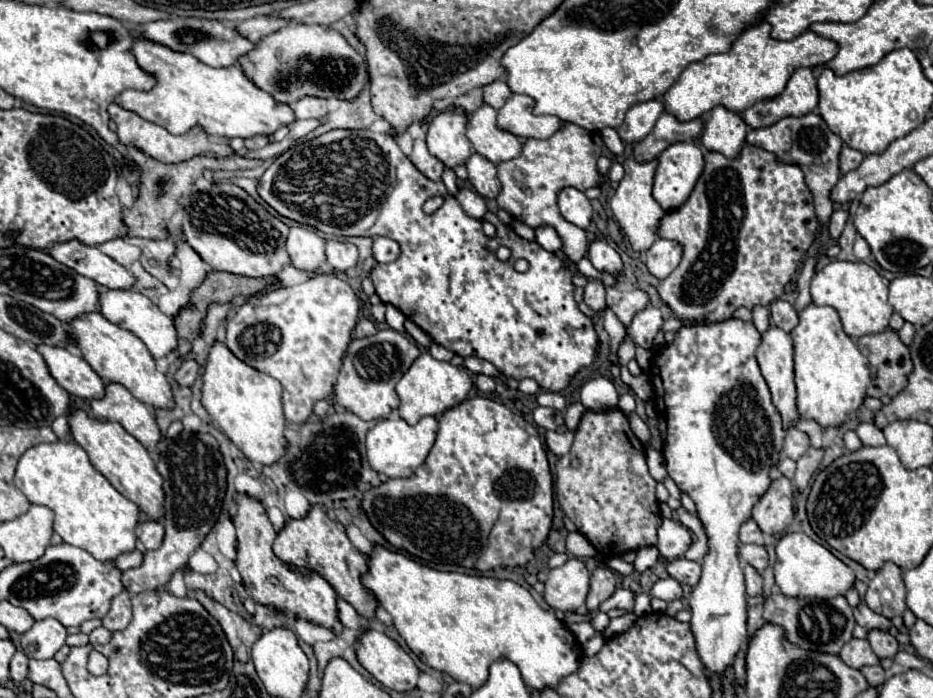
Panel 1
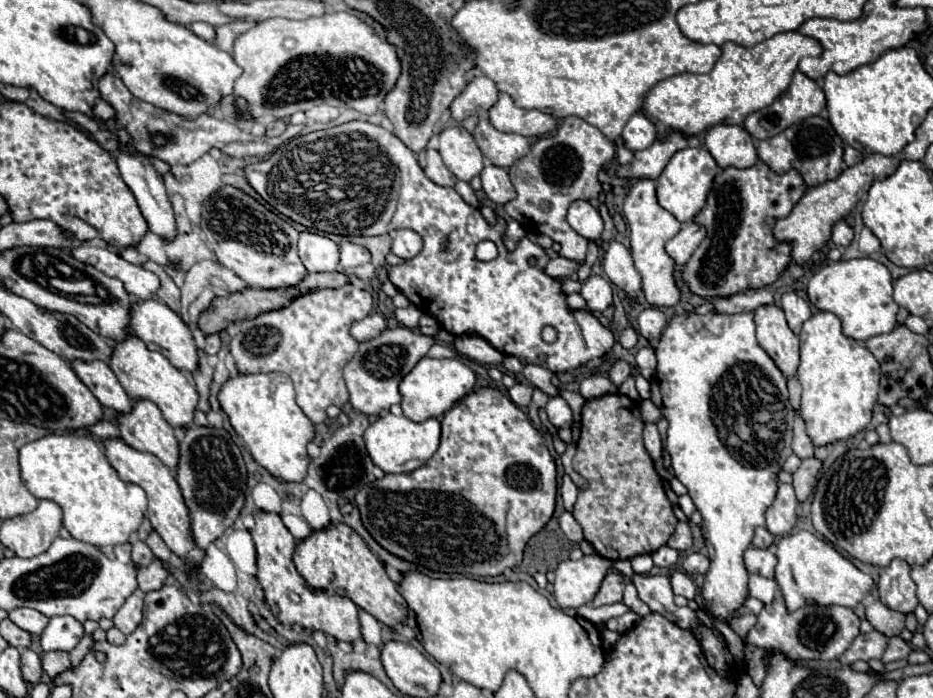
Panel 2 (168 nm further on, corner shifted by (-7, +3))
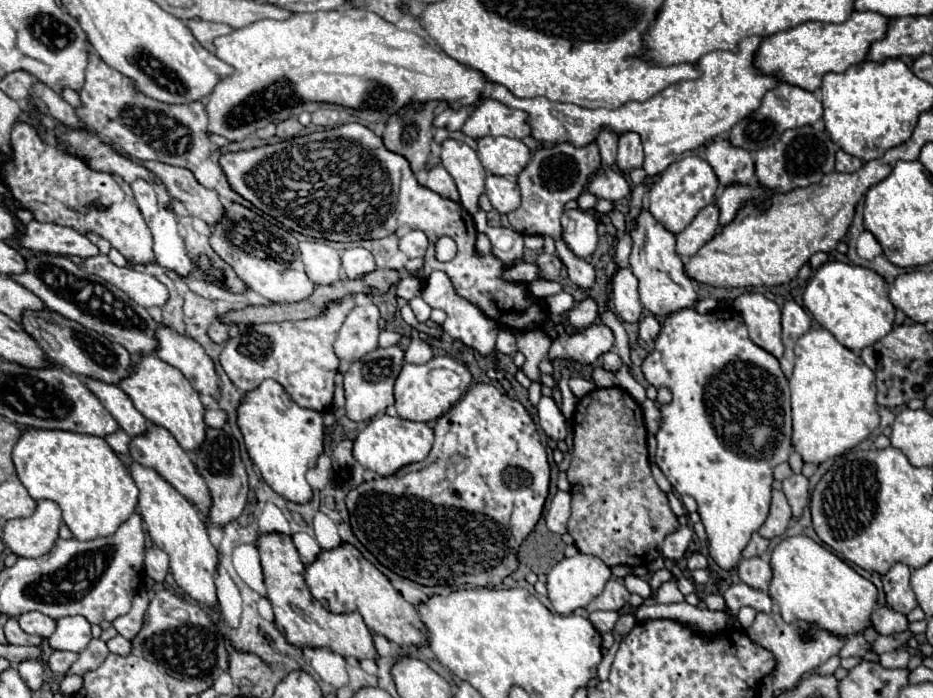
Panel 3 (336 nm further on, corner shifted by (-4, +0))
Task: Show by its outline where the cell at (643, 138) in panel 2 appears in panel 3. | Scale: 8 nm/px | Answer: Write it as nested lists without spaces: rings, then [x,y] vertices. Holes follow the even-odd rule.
[[[624,132],[624,134],[620,134],[618,158],[616,158],[618,168],[628,172],[632,168],[640,168],[642,162],[644,162],[644,148],[642,148],[640,136],[636,132]]]

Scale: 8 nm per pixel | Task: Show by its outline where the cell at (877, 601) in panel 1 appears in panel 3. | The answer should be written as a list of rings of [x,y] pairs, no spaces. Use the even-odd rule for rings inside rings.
[[[894,564],[884,576],[884,594],[886,604],[902,614],[908,614],[912,608],[916,608],[916,594],[910,586],[910,568],[906,564]]]

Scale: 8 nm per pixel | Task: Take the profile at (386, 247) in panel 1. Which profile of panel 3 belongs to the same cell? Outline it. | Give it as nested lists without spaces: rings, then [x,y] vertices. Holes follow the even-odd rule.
[[[420,230],[408,232],[406,236],[400,238],[400,244],[398,244],[398,248],[400,248],[408,258],[420,258],[420,256],[426,252],[426,246],[428,246],[426,234],[422,234]]]

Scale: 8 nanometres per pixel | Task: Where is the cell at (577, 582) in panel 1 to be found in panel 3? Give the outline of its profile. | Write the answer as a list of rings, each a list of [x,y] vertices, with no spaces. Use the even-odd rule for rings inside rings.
[[[578,552],[572,558],[564,558],[558,562],[548,574],[548,598],[558,614],[572,614],[576,608],[586,608],[602,590],[604,584],[610,580],[610,568],[596,556],[588,556]]]

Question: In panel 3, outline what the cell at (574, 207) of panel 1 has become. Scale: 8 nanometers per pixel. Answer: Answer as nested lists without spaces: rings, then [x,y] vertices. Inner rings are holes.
[[[566,210],[562,214],[562,238],[576,256],[588,258],[598,244],[596,220],[580,210]]]

